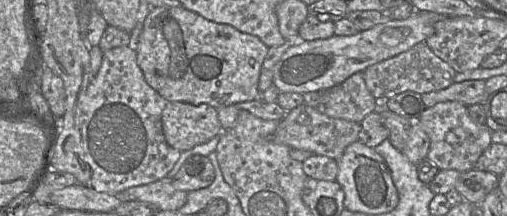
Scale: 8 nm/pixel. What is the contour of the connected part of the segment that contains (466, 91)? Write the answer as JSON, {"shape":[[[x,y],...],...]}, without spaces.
{"shape":[[[465,80],[454,82],[445,89],[421,95],[425,107],[432,107],[440,102],[457,101],[466,107],[473,104],[484,105],[488,98],[485,80]]]}

